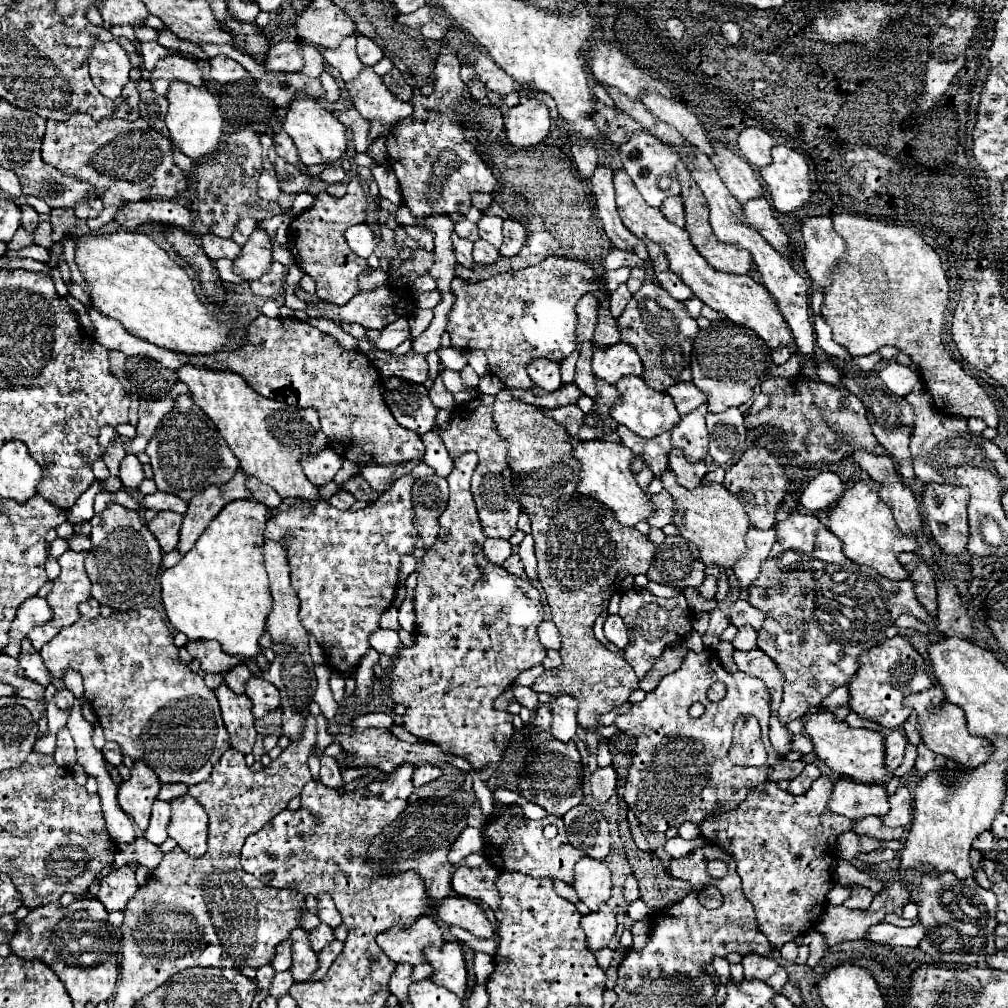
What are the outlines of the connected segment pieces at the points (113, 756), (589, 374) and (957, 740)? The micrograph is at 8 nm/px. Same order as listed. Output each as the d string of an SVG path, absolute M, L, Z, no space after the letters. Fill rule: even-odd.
M106 742L106 762L112 766L122 766L122 752L116 742Z
M584 342L580 348L580 360L576 364L576 384L586 396L596 400L598 398L596 374L592 372L592 350L590 348L592 348L592 342Z
M934 684L930 690L910 694L906 698L906 704L914 708L914 712L918 716L918 730L922 734L922 742L932 752L942 754L950 760L956 760L960 766L970 766L970 768L978 768L990 758L990 754L994 750L992 744L984 738L970 736L970 732L966 728L966 716L962 714L962 708L954 706L952 702L946 702L946 696L942 694L942 686Z

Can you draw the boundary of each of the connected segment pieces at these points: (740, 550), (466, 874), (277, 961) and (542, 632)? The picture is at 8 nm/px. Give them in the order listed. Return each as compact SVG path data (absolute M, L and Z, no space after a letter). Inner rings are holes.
M668 468L662 474L664 488L672 494L676 502L676 516L672 524L682 530L682 536L694 542L700 548L700 558L706 566L720 566L720 568L734 568L736 560L746 554L746 532L750 528L746 502L736 498L726 490L724 484L700 484L694 490L686 490L676 482L676 474Z
M484 862L478 868L458 866L452 874L452 890L458 894L474 894L474 898L482 900L490 906L490 910L498 908L498 888L494 886L494 878L498 878L498 868L490 862Z
M284 940L284 942L278 944L276 958L274 958L274 964L272 964L272 968L276 972L284 972L284 970L288 970L292 966L292 950L290 950L290 944L292 944L290 940Z
M552 620L540 622L540 626L538 626L538 636L540 636L540 642L542 642L546 648L560 650L560 634L558 634L558 628L554 626Z

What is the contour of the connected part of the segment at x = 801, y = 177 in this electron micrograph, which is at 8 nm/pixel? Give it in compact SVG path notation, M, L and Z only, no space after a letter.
M788 146L772 148L772 164L760 168L760 176L766 182L778 212L786 214L798 210L810 198L808 164L804 156Z

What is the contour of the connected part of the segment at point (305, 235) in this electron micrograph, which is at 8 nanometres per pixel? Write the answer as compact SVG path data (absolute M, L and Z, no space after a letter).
M358 180L348 182L348 194L342 198L332 198L328 194L318 194L314 205L295 217L289 225L288 248L296 264L314 278L316 296L322 302L346 304L354 294L360 292L357 279L360 274L370 269L367 260L358 257L346 244L344 230L354 226L354 192Z

